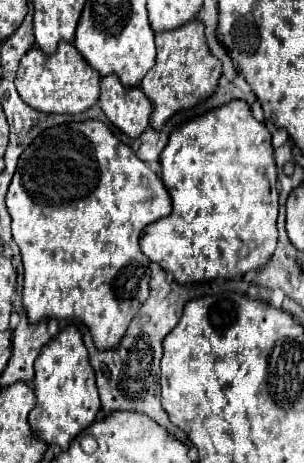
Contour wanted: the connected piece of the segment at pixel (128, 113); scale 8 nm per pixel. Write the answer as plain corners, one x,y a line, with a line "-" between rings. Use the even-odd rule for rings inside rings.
115,74
101,78
99,104
105,116
129,138
141,136
149,128
151,104
141,88
127,88

